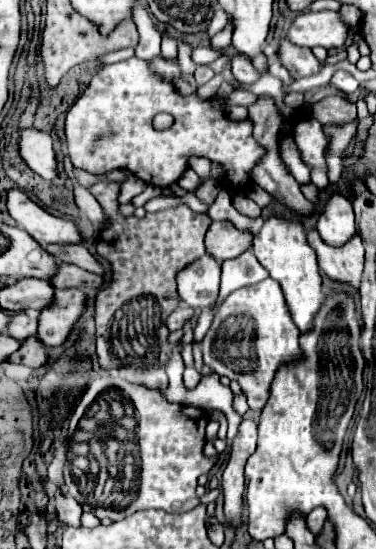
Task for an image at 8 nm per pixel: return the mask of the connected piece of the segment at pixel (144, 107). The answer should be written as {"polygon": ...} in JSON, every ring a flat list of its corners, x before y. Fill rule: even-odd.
{"polygon":[[132,56,130,60,104,66,82,92,82,96,74,102,66,116,66,146,70,160,76,168,82,168,92,174,104,174,110,170,130,170,136,178,146,184,166,188,174,184,184,170,188,168,188,158,192,154,206,156,212,162,220,162,224,166,226,178,224,184,230,188,244,188,250,182,250,172,254,164,260,160,264,150,252,138,250,120,232,122,226,114,216,112,208,100,200,100,192,96,180,96,172,84,164,82,156,74,150,72,148,62],[160,112,168,112,174,116,174,124,168,130,156,130,152,126,152,118]]}

